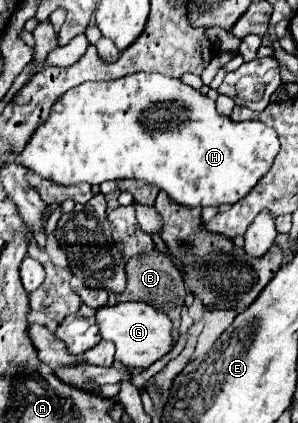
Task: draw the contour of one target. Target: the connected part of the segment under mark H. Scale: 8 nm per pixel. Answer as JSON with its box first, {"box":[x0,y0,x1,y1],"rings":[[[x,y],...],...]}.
{"box":[16,74,280,206],"rings":[[[130,74],[112,82],[86,82],[78,88],[72,88],[70,92],[62,94],[56,104],[50,110],[50,116],[34,130],[34,134],[30,136],[30,140],[26,142],[24,150],[20,152],[20,156],[16,158],[16,164],[36,172],[38,176],[64,184],[68,186],[68,180],[72,178],[72,184],[78,182],[88,182],[88,184],[102,184],[106,180],[124,180],[124,178],[134,178],[134,180],[146,180],[150,184],[156,184],[160,190],[164,190],[176,204],[184,204],[184,206],[222,206],[222,204],[236,204],[238,200],[242,200],[258,182],[260,178],[270,170],[276,154],[280,150],[280,142],[278,142],[278,134],[274,132],[274,128],[266,126],[264,122],[232,122],[228,116],[220,116],[216,112],[216,104],[214,100],[210,100],[208,96],[200,94],[198,90],[186,86],[184,82],[164,76],[164,74]]]}

